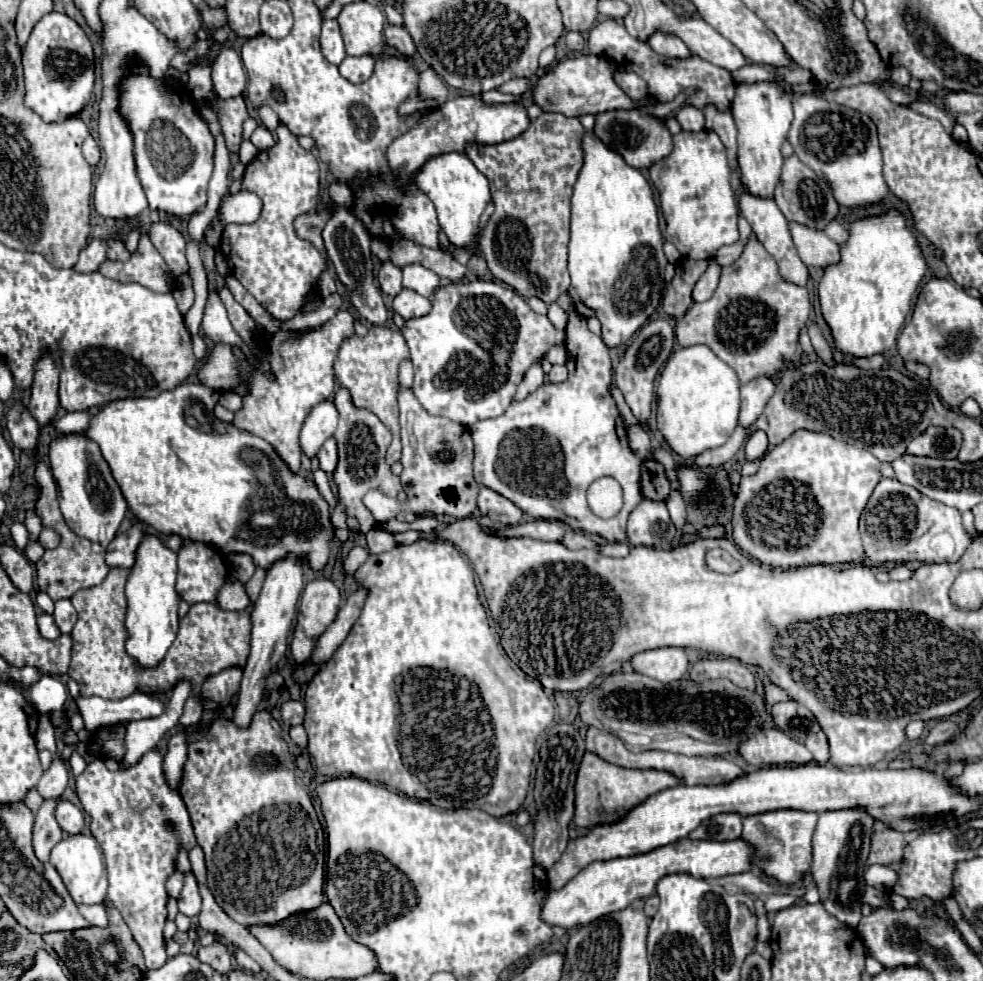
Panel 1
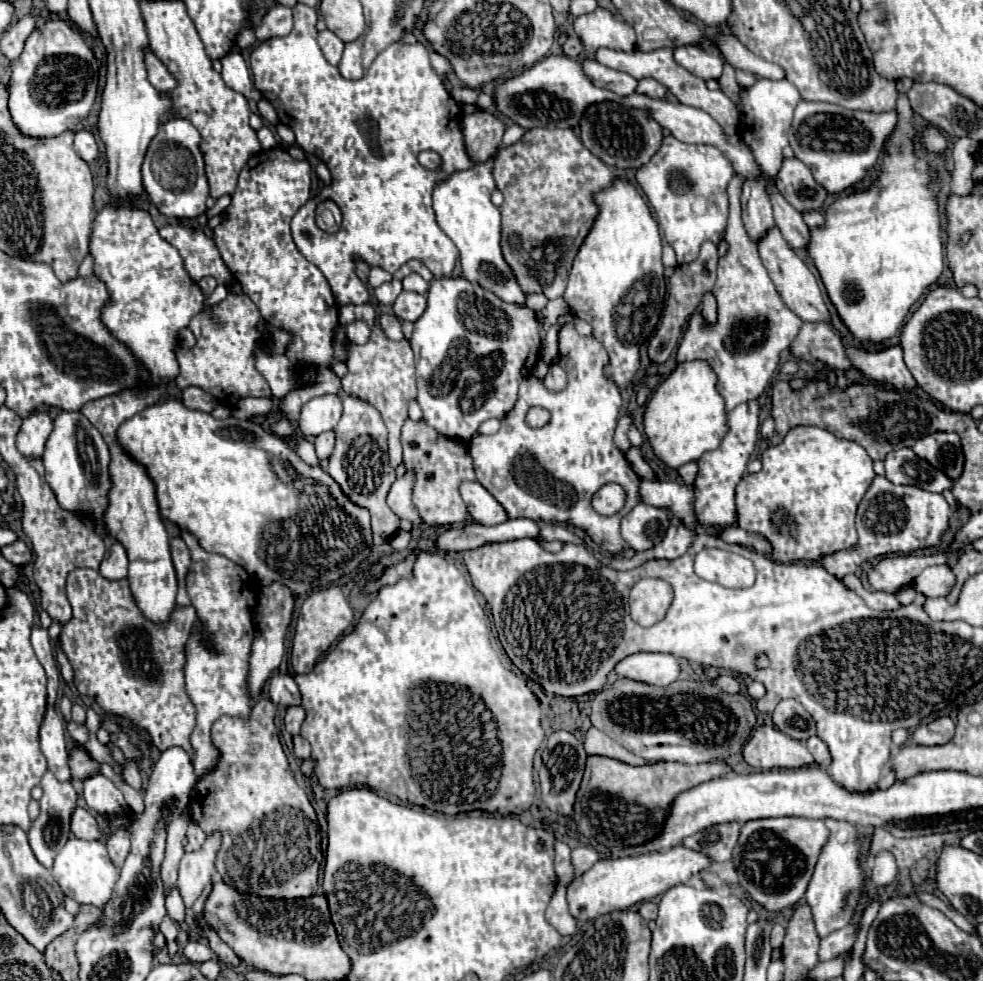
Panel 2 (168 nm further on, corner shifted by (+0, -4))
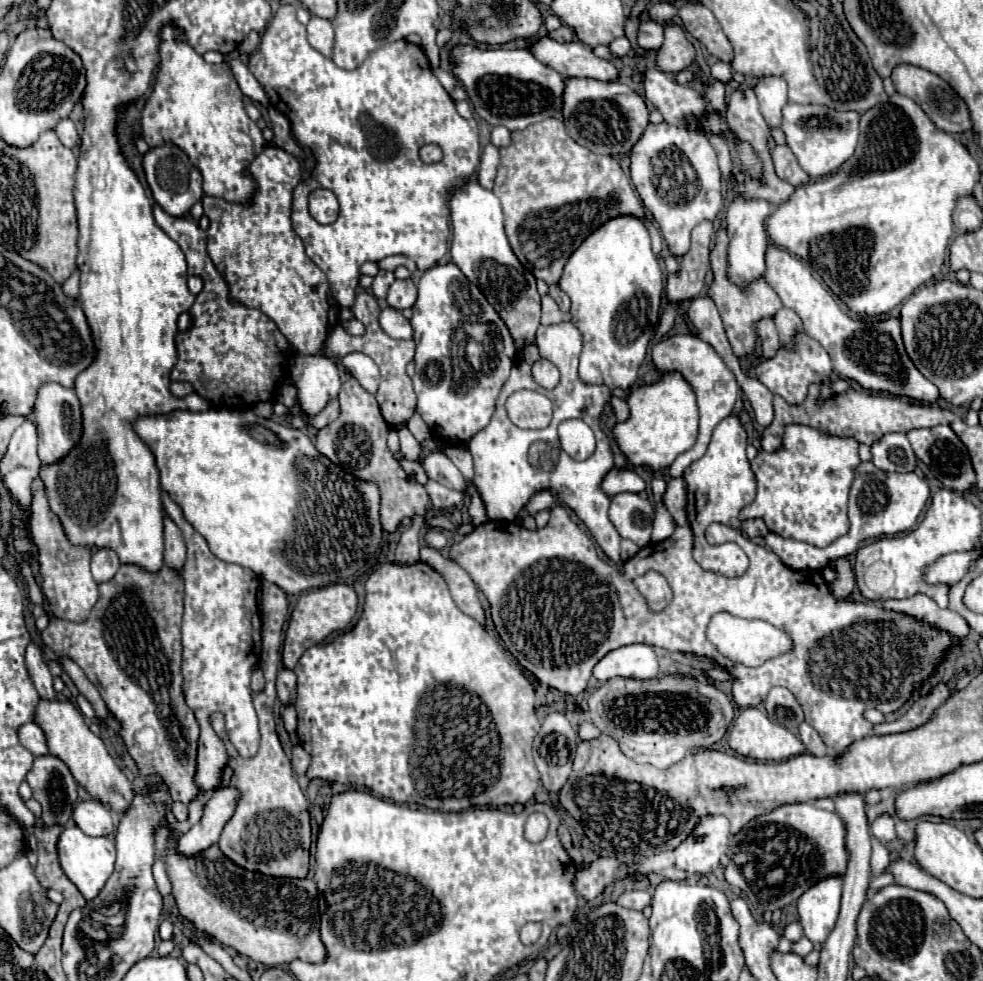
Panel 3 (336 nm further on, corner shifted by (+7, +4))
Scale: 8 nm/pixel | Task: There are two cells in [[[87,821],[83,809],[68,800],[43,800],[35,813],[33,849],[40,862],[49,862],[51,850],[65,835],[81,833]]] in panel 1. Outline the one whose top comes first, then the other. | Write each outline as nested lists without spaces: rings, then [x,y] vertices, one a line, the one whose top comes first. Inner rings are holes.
[[[43,800],[42,806],[35,813],[33,827],[33,849],[40,862],[49,862],[51,850],[63,840],[63,833],[54,815],[58,805],[57,800]]]
[[[59,799],[54,815],[65,835],[81,833],[85,828],[87,818],[83,809],[68,800]]]

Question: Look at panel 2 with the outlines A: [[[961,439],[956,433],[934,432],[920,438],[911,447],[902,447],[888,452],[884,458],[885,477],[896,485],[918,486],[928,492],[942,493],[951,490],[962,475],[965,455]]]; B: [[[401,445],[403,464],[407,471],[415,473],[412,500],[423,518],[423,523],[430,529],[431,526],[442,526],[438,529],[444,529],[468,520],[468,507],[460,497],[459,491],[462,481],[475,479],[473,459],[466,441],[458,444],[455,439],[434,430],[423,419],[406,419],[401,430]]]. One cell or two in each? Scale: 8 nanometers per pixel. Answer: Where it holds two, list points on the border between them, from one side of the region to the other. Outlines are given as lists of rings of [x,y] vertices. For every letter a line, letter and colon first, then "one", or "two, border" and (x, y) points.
A: two, border (911, 447), (916, 454), (937, 469), (943, 471), (953, 481)
B: one

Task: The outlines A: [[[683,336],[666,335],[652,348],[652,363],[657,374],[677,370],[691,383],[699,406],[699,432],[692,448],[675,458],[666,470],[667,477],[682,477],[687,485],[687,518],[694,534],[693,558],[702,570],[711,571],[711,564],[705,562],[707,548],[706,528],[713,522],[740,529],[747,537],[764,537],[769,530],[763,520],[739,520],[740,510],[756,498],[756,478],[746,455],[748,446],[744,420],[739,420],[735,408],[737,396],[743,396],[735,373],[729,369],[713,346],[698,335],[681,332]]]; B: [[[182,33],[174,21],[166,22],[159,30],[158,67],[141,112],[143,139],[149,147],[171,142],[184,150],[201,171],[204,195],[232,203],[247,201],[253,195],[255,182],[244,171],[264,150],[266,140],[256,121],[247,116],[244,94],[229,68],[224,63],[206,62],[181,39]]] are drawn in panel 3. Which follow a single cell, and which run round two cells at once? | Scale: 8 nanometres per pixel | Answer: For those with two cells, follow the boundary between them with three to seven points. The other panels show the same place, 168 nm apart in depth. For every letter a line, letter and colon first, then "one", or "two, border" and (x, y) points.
A: two, border (736, 411), (729, 413), (712, 430), (706, 450), (683, 471), (682, 476)
B: one

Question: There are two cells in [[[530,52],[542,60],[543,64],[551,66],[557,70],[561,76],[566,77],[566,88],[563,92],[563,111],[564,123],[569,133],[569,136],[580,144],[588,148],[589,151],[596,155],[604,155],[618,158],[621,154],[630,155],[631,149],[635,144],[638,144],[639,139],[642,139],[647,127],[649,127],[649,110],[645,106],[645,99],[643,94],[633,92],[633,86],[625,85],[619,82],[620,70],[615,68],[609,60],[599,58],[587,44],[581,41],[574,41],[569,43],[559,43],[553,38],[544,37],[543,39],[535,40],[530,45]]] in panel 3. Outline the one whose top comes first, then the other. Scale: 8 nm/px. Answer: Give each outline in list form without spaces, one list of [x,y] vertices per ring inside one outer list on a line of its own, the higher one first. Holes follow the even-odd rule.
[[[544,37],[530,45],[530,52],[543,64],[557,70],[566,78],[591,78],[604,82],[618,81],[620,70],[609,60],[599,58],[587,44],[581,41],[559,43]]]
[[[566,78],[566,88],[563,92],[563,111],[564,123],[569,136],[580,144],[588,148],[596,155],[604,155],[618,158],[621,154],[630,155],[631,149],[642,139],[647,127],[649,127],[649,110],[645,106],[643,94],[633,92],[633,86],[625,85],[619,81],[604,82],[591,78]]]

